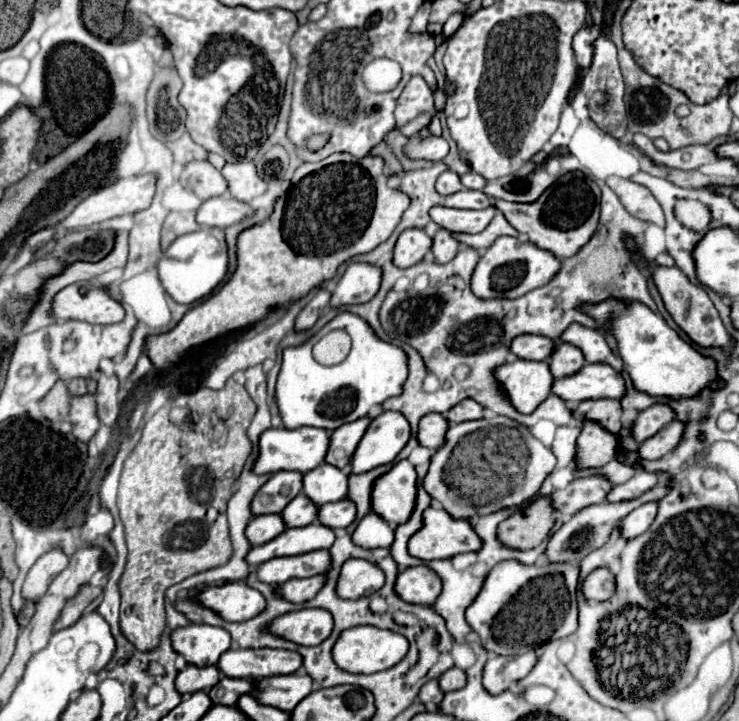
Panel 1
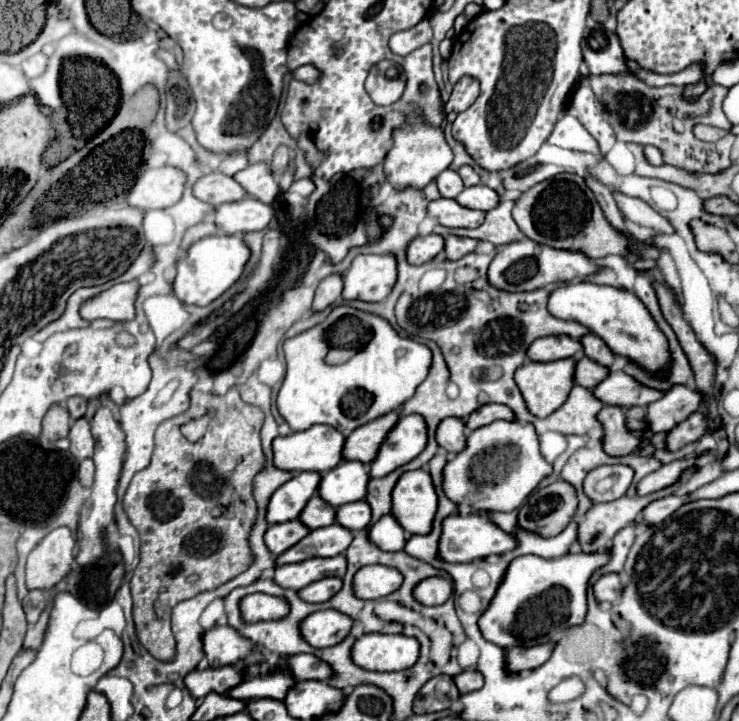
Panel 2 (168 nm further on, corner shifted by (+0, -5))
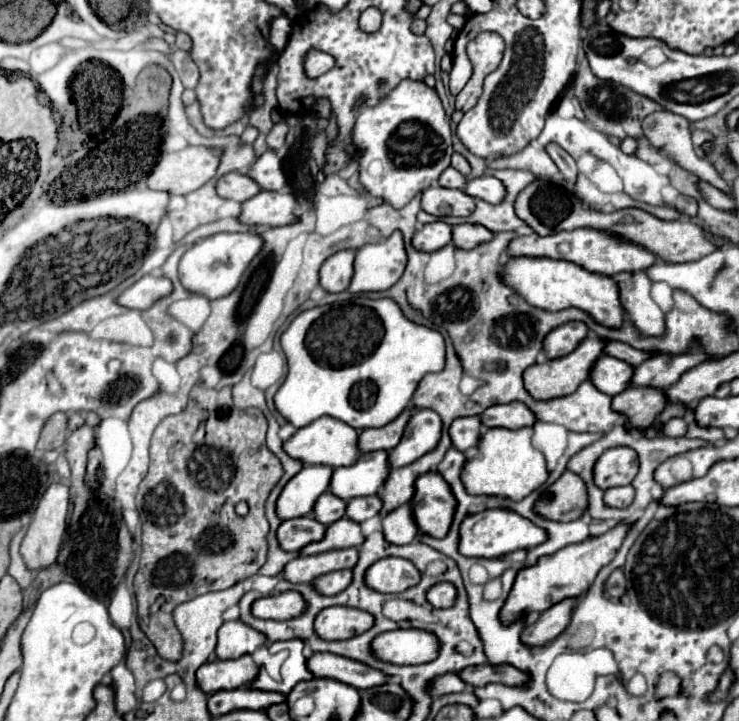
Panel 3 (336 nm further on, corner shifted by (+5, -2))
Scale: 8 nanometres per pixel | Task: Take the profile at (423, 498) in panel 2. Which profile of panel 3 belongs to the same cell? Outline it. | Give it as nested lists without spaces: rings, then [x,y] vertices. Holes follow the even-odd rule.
[[[425,473],[417,479],[411,507],[421,533],[439,539],[449,533],[455,517],[455,497],[451,497],[451,487],[439,473]]]

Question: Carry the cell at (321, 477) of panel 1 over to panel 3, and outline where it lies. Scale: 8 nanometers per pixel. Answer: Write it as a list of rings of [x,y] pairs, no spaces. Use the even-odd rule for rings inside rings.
[[[371,451],[363,453],[355,465],[335,469],[329,491],[345,501],[363,495],[377,495],[383,481],[389,477],[387,457],[387,451]]]

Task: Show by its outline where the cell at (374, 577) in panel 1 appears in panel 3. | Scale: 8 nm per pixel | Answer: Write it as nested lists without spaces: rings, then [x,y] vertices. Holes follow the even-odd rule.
[[[385,557],[365,573],[365,583],[379,593],[403,593],[421,581],[419,569],[403,557]]]

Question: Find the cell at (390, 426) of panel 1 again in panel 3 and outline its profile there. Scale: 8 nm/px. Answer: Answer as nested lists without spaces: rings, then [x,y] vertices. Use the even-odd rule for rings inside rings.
[[[419,409],[417,413],[413,413],[405,427],[403,439],[389,453],[389,465],[403,467],[417,461],[425,453],[433,451],[439,445],[441,429],[443,429],[441,417],[435,411]]]

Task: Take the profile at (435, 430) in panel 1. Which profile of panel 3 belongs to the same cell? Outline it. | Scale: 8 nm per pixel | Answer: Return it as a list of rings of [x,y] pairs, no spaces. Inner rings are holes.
[[[461,417],[461,419],[453,421],[449,433],[451,433],[453,447],[459,451],[467,451],[479,443],[483,425],[481,425],[479,417]]]

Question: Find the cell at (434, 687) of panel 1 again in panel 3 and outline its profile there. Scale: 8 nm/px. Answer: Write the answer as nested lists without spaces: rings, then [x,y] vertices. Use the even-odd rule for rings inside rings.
[[[443,675],[439,679],[433,681],[431,685],[431,693],[433,695],[445,695],[445,693],[457,693],[457,691],[463,691],[467,687],[465,681],[461,681],[459,675]]]

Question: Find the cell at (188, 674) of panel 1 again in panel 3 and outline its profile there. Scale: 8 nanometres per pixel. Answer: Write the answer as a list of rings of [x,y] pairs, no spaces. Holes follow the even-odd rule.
[[[243,655],[231,661],[209,661],[199,667],[197,683],[205,693],[217,693],[219,689],[237,689],[251,685],[255,681],[259,667],[253,663],[251,655]]]

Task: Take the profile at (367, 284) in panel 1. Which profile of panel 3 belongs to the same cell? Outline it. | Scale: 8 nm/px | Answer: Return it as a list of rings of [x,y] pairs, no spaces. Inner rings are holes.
[[[395,231],[381,243],[369,243],[357,249],[355,275],[349,291],[385,291],[399,281],[407,265],[403,235]]]

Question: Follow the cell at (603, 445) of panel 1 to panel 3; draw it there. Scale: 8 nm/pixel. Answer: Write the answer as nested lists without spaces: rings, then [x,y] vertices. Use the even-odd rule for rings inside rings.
[[[629,387],[613,397],[613,409],[627,415],[635,429],[651,427],[667,403],[665,391],[655,387]]]

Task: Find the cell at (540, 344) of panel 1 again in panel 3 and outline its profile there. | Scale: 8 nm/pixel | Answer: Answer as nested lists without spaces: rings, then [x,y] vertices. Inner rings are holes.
[[[573,321],[573,323],[565,323],[557,329],[553,329],[543,343],[545,353],[555,359],[555,357],[565,357],[567,353],[571,353],[583,339],[587,337],[587,325],[583,321]]]

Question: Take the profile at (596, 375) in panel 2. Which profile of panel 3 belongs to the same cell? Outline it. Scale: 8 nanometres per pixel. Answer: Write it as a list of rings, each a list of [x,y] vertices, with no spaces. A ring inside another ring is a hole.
[[[603,355],[597,359],[593,371],[591,371],[591,381],[593,385],[607,393],[607,395],[617,395],[631,387],[631,377],[633,377],[633,367],[627,365],[625,361],[619,361],[615,357]]]

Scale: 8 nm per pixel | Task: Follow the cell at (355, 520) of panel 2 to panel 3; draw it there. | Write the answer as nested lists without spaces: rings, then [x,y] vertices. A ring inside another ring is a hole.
[[[379,495],[375,497],[355,497],[347,503],[347,517],[361,523],[365,519],[375,517],[383,507],[383,501]]]

